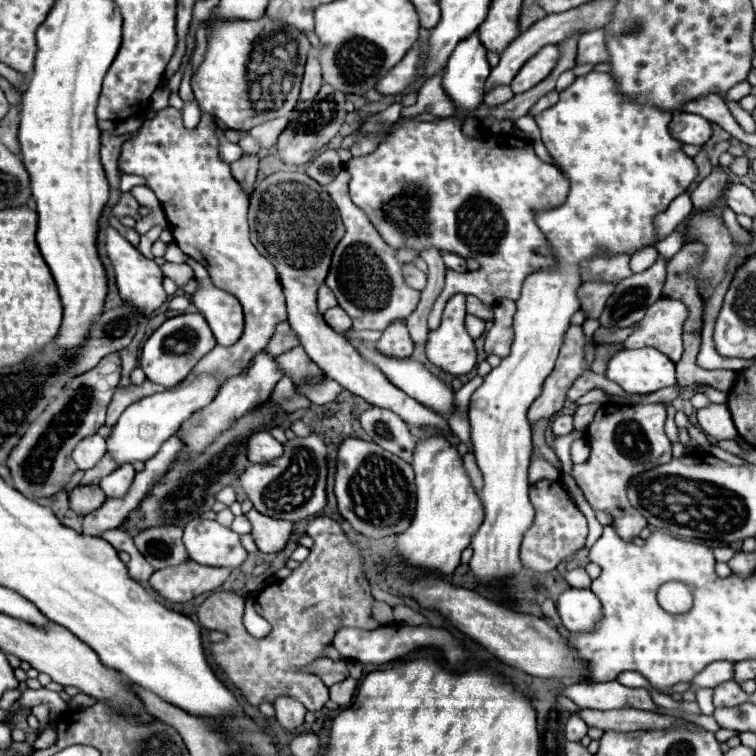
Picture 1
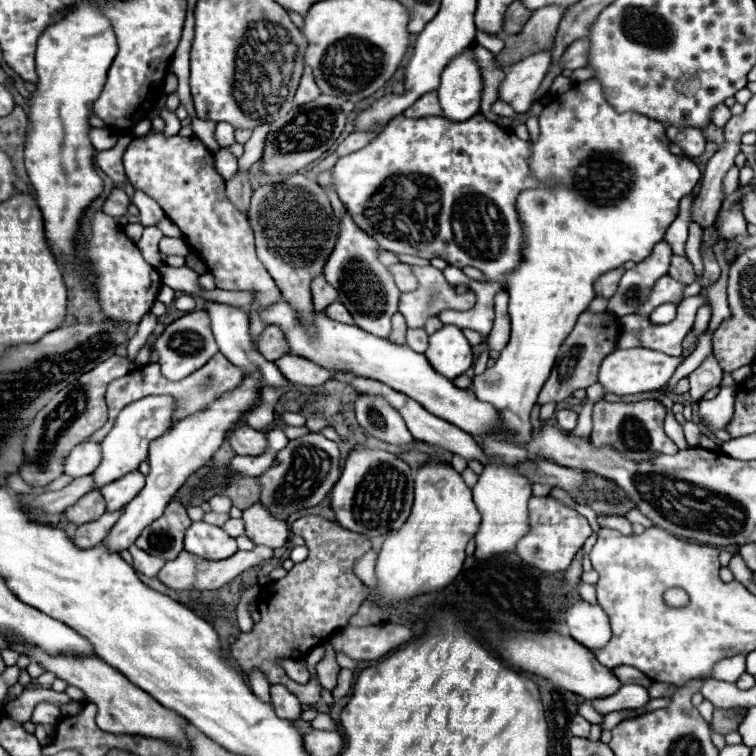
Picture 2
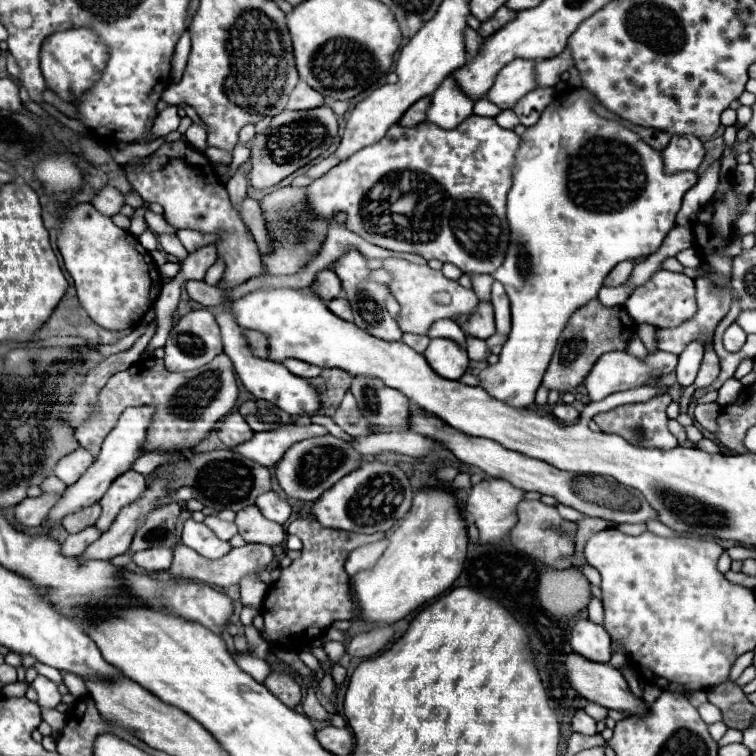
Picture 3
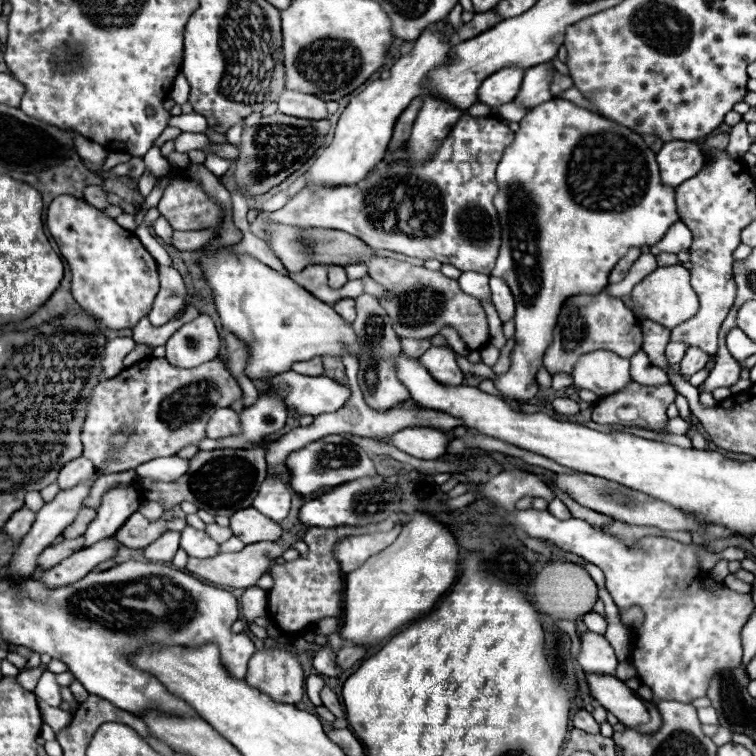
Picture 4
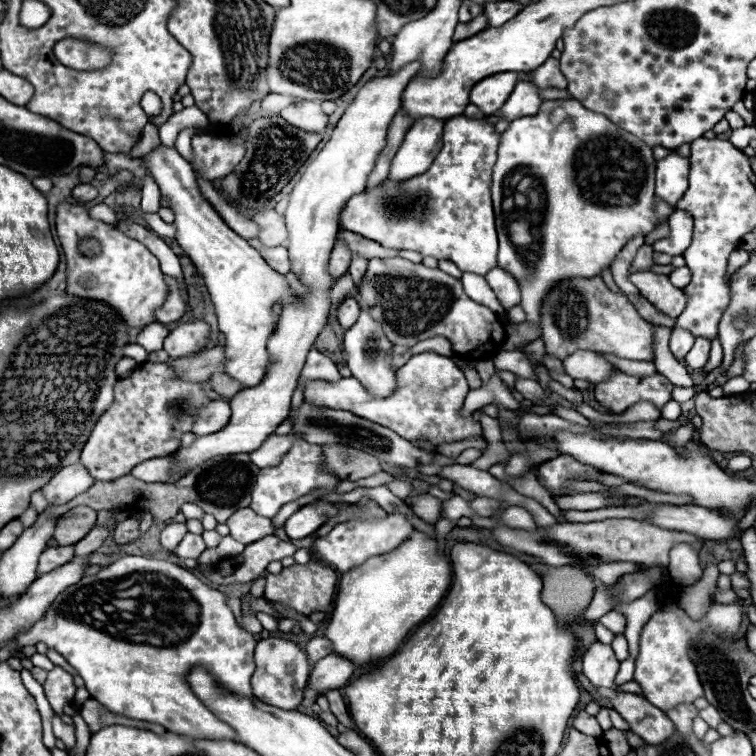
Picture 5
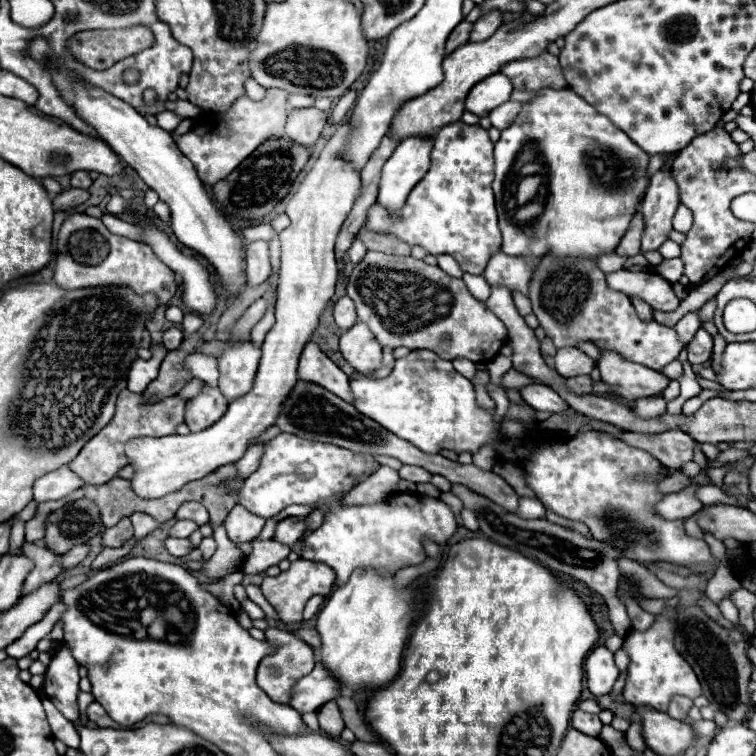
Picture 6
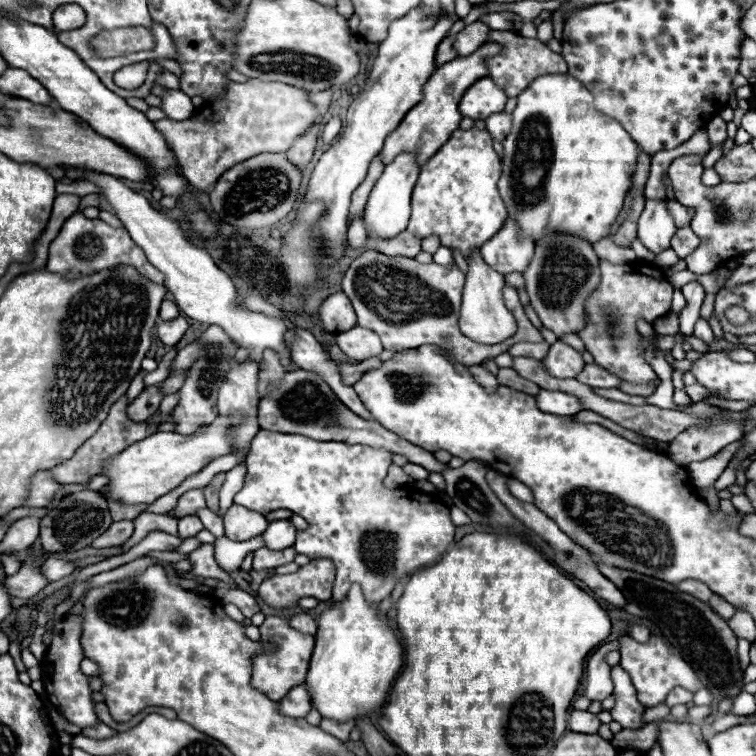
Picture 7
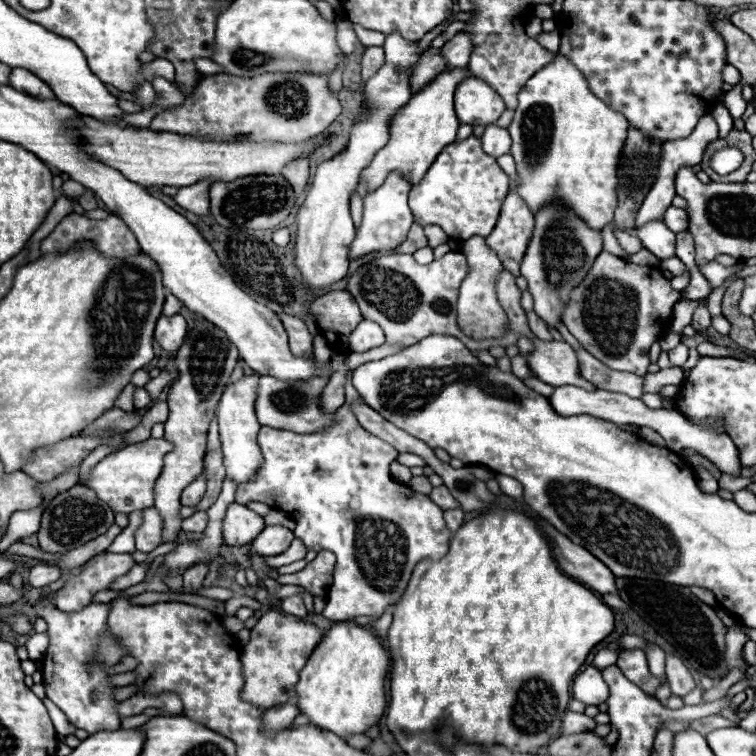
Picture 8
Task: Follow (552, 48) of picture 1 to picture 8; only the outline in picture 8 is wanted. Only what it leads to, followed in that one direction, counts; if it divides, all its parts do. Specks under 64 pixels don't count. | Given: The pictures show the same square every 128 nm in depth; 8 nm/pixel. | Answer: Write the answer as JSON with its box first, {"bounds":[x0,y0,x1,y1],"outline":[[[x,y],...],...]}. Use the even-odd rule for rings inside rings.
{"bounds":[454,78,506,126],"outline":[[[466,78],[460,82],[454,94],[454,106],[458,120],[472,126],[492,124],[506,110],[500,94],[476,78]]]}

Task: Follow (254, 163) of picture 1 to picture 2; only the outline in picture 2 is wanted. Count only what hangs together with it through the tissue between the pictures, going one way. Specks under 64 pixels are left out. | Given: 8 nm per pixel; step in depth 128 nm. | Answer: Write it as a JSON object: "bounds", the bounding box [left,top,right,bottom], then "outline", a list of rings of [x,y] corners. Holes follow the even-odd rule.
{"bounds":[226,176,252,212],"outline":[[[232,176],[226,180],[228,188],[228,198],[242,210],[248,212],[250,206],[250,196],[252,196],[252,186],[250,186],[250,176]]]}

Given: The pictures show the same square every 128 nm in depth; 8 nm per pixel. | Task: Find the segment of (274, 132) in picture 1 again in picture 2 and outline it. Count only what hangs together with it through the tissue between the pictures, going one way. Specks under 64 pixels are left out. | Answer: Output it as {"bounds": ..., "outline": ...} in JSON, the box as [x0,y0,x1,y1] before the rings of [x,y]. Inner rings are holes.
{"bounds":[238,124,270,170],"outline":[[[262,124],[262,126],[256,126],[256,128],[252,130],[250,140],[244,144],[244,156],[238,160],[240,170],[248,170],[254,162],[258,162],[258,160],[262,158],[268,130],[270,130],[270,124]]]}

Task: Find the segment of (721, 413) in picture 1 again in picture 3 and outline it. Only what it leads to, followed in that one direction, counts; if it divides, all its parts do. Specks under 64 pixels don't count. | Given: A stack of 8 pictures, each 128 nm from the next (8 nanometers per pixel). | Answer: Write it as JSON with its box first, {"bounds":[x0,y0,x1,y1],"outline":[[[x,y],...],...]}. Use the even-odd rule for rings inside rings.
{"bounds":[716,378,742,410],"outline":[[[730,378],[728,382],[724,382],[724,386],[718,390],[718,400],[716,400],[716,404],[720,406],[720,410],[724,410],[724,406],[728,406],[728,402],[736,400],[738,394],[740,394],[740,390],[742,390],[740,380]]]}

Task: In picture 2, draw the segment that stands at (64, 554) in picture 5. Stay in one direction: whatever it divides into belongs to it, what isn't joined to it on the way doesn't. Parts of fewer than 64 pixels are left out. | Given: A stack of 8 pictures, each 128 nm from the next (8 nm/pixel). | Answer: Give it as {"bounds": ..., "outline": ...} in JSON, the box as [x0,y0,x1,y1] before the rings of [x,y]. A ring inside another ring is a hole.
{"bounds":[74,510,122,548],"outline":[[[122,510],[104,512],[98,520],[92,520],[88,524],[78,526],[76,536],[74,536],[74,544],[78,548],[92,548],[92,546],[100,544],[108,536],[108,530],[116,524],[116,520],[120,518],[120,514],[122,514]]]}

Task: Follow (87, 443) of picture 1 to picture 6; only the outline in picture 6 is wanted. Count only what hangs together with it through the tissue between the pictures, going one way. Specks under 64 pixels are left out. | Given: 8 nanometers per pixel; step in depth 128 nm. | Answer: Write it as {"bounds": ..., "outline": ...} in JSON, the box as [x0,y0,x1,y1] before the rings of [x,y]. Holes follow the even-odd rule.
{"bounds":[34,466,84,502],"outline":[[[62,466],[50,474],[44,474],[34,482],[34,500],[48,502],[48,500],[62,500],[82,488],[84,482],[68,466]]]}

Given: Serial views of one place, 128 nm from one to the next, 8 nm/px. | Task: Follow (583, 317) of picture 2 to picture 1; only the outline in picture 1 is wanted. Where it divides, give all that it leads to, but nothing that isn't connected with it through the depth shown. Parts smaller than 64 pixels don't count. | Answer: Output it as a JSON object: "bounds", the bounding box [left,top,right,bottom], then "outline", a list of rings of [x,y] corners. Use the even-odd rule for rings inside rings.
{"bounds":[528,326,588,426],"outline":[[[570,326],[564,334],[564,344],[560,348],[556,366],[546,378],[542,394],[534,400],[534,404],[528,410],[530,426],[534,426],[538,420],[548,420],[558,410],[562,410],[568,388],[584,370],[588,370],[588,366],[584,364],[584,344],[586,336],[582,332],[582,326]]]}

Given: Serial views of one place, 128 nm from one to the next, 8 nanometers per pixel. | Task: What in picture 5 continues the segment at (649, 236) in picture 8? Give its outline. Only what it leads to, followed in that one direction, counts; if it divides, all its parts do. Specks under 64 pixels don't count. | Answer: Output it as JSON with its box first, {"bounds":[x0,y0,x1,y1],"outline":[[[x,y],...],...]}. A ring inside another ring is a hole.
{"bounds":[632,150,690,272],"outline":[[[670,150],[670,154],[662,158],[656,168],[656,196],[676,208],[676,202],[688,188],[688,174],[690,160],[680,156],[676,150]],[[644,244],[644,246],[638,250],[638,254],[636,254],[636,258],[634,258],[632,266],[634,266],[638,272],[644,272],[644,270],[648,270],[650,266],[654,266],[652,254],[654,254],[652,246],[646,246],[646,244]]]}

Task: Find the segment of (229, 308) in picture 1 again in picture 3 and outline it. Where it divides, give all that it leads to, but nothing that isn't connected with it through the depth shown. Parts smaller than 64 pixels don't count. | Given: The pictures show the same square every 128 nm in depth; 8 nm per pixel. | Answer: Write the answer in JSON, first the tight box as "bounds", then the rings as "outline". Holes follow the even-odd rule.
{"bounds":[216,310,320,414],"outline":[[[228,310],[216,314],[216,322],[220,326],[220,336],[222,336],[222,344],[224,344],[224,354],[228,354],[228,358],[232,360],[238,378],[242,380],[242,384],[260,400],[268,400],[272,404],[276,404],[278,408],[282,408],[288,414],[306,414],[306,412],[316,412],[320,408],[318,402],[318,394],[316,390],[300,376],[290,374],[288,370],[284,370],[282,364],[276,364],[272,360],[268,362],[260,362],[260,358],[252,358],[250,346],[242,334],[244,328],[238,326],[236,318],[232,318],[232,314],[228,314]]]}

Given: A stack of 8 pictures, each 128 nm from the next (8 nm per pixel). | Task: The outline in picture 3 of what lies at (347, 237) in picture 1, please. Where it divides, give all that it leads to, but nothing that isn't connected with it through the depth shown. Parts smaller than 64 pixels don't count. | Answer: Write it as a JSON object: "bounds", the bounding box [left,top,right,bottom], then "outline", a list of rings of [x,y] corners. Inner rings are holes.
{"bounds":[332,248,402,340],"outline":[[[348,248],[344,252],[342,258],[332,262],[332,270],[336,272],[338,278],[342,278],[342,290],[344,290],[344,298],[352,304],[352,312],[354,312],[354,324],[358,328],[364,328],[368,334],[382,338],[382,340],[400,340],[402,338],[402,330],[398,328],[396,320],[388,314],[386,310],[386,298],[390,296],[390,288],[388,284],[378,284],[374,280],[368,280],[368,276],[372,274],[372,270],[368,268],[368,258],[364,254],[360,254],[356,248]]]}

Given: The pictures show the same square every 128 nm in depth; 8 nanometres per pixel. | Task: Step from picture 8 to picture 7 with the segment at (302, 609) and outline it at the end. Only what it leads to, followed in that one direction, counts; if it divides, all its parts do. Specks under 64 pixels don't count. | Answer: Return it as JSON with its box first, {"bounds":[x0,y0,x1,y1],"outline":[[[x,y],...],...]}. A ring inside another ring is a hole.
{"bounds":[290,612,316,634],"outline":[[[298,612],[290,618],[290,626],[294,630],[300,630],[302,634],[316,634],[316,622],[306,614],[306,612]]]}

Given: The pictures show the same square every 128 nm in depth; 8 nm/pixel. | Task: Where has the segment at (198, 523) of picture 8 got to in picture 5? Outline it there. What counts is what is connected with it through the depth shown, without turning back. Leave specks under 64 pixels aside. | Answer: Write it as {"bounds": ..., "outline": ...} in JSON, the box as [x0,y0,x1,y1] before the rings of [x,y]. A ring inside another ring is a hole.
{"bounds":[160,524,188,552],"outline":[[[168,524],[168,526],[162,530],[162,534],[160,534],[160,544],[162,544],[162,548],[168,550],[168,552],[172,552],[172,550],[180,544],[180,540],[184,538],[186,532],[188,532],[188,530],[186,530],[186,524]]]}

